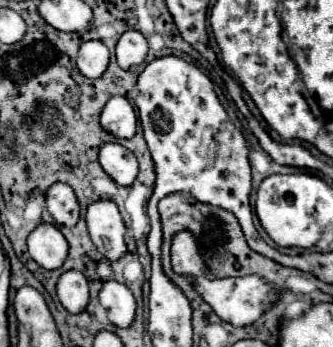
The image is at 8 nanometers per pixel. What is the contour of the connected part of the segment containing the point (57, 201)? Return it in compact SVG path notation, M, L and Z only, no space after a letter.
M56 182L46 192L46 208L52 214L52 218L62 226L74 226L80 216L78 200L72 192L72 188L64 182Z

